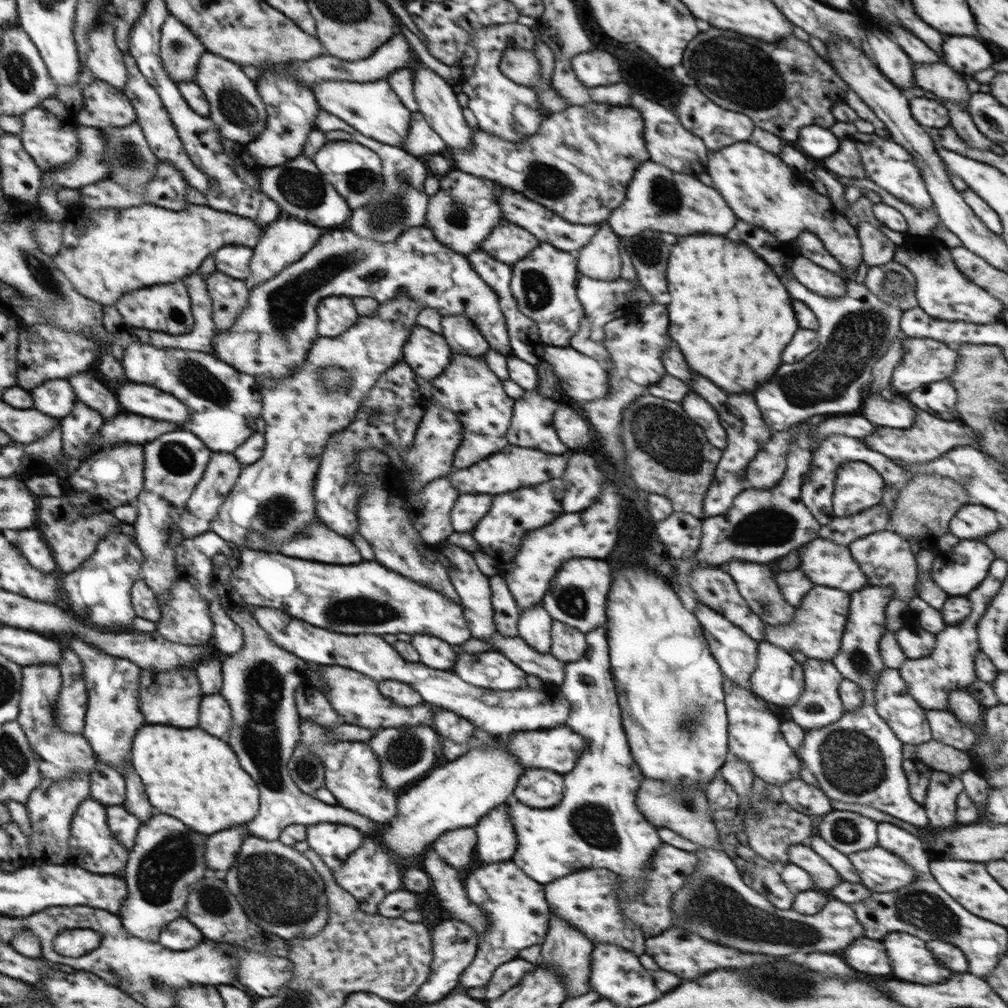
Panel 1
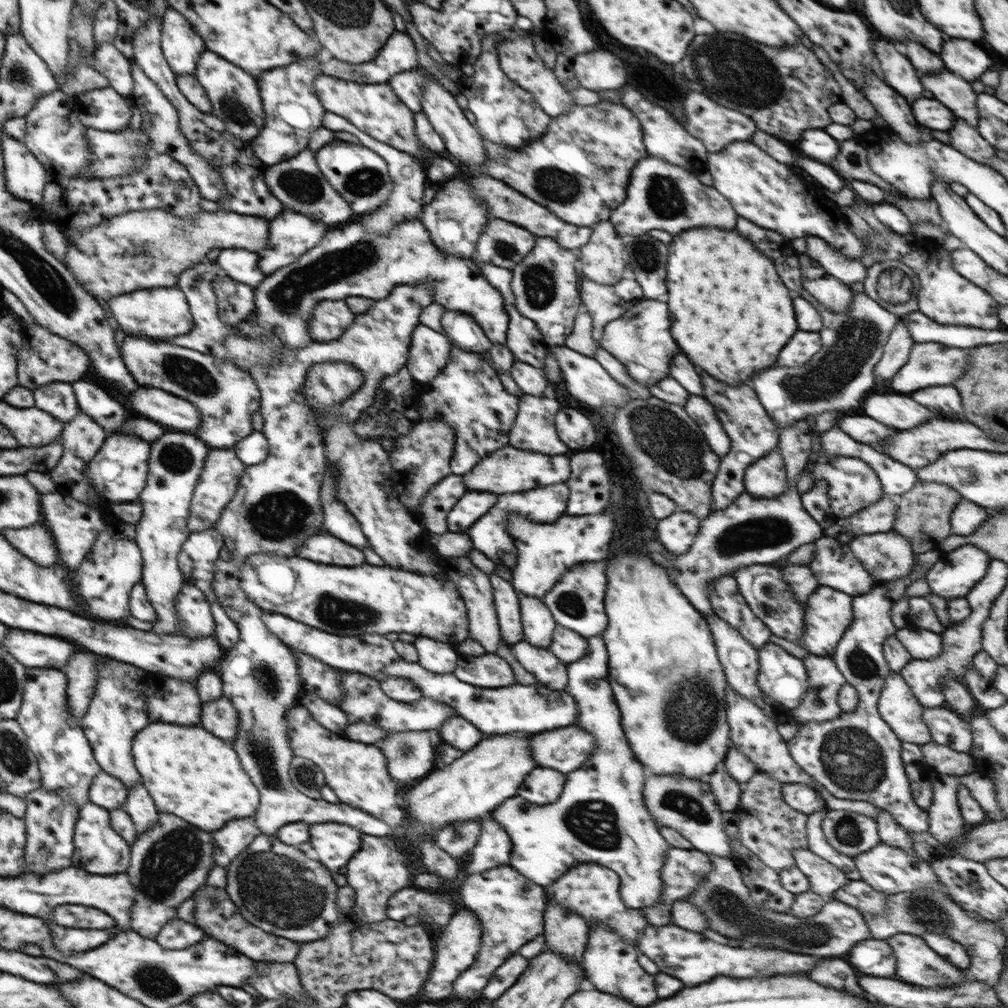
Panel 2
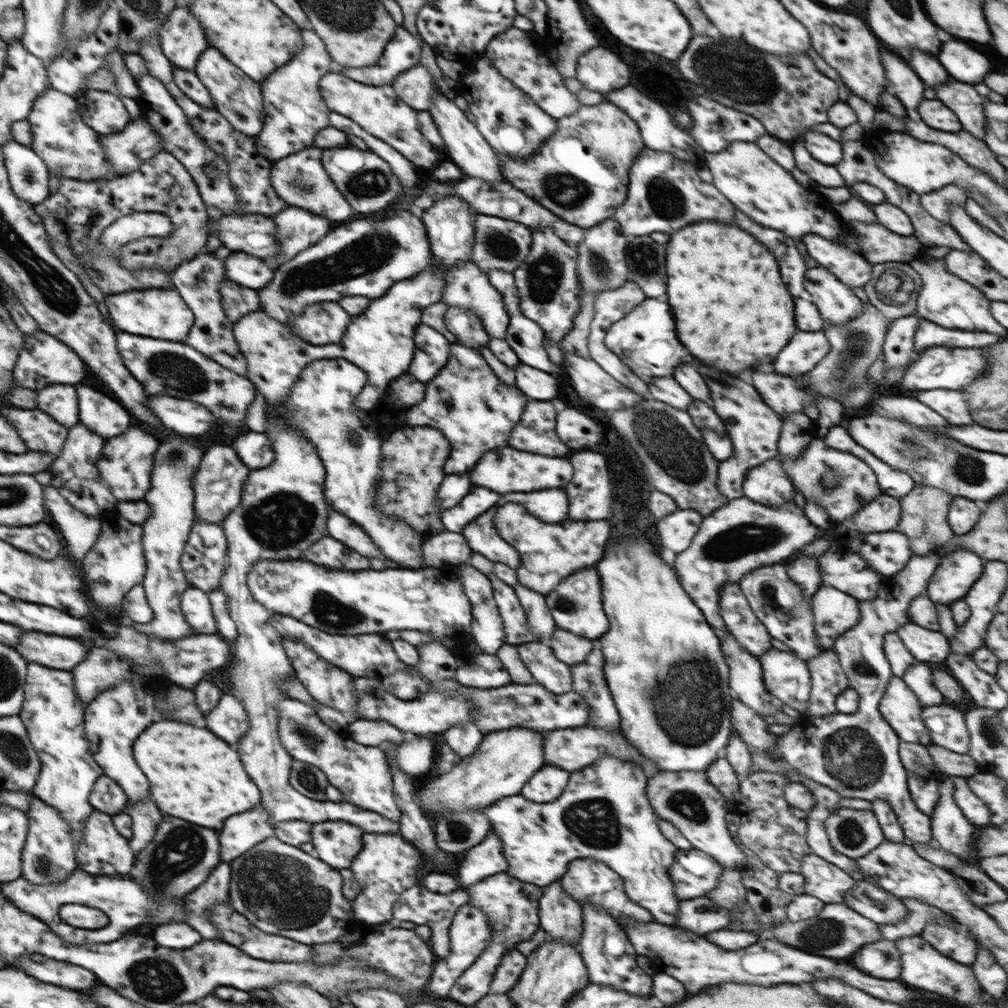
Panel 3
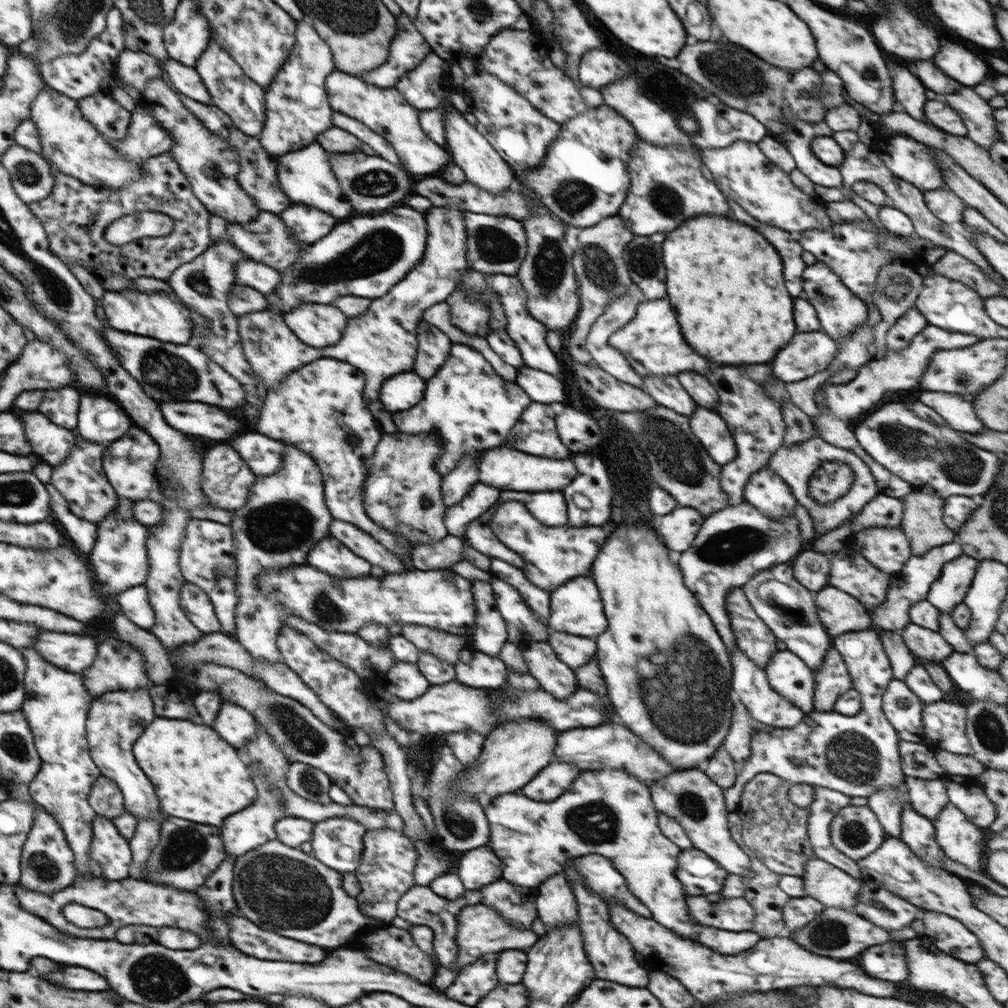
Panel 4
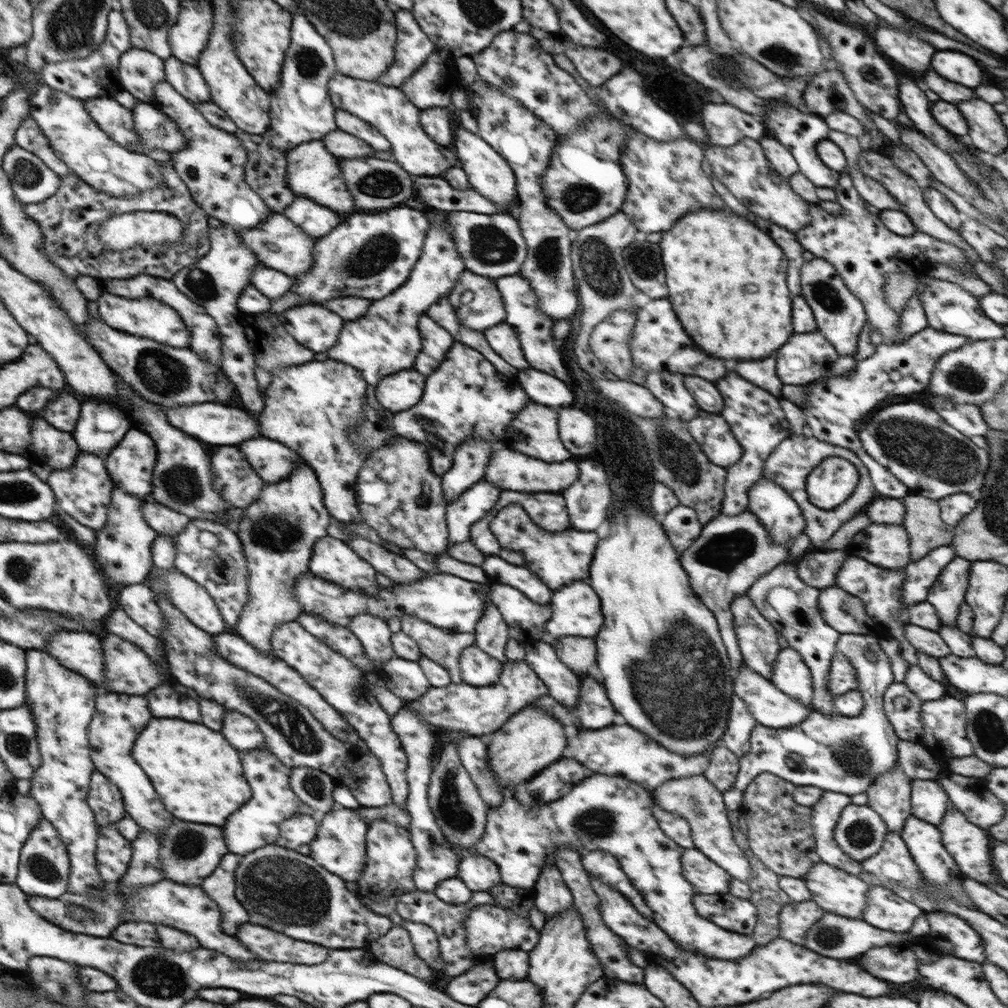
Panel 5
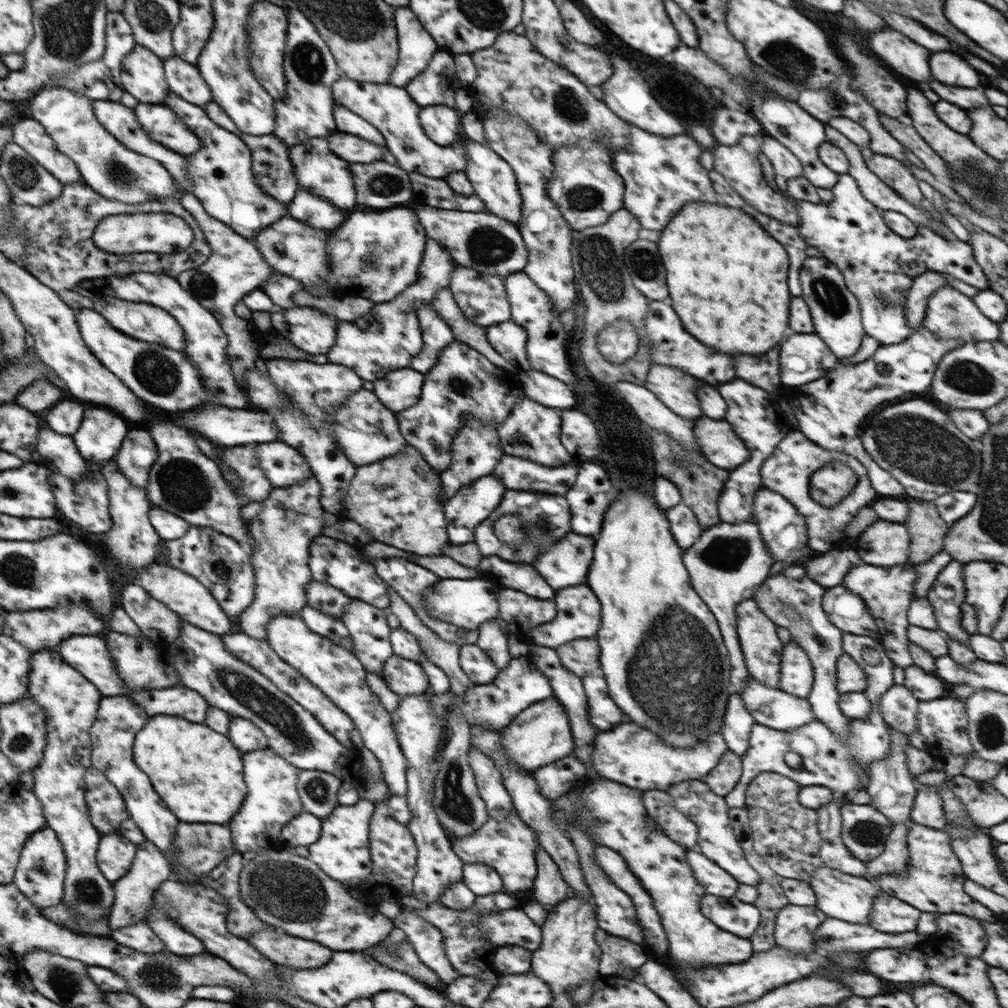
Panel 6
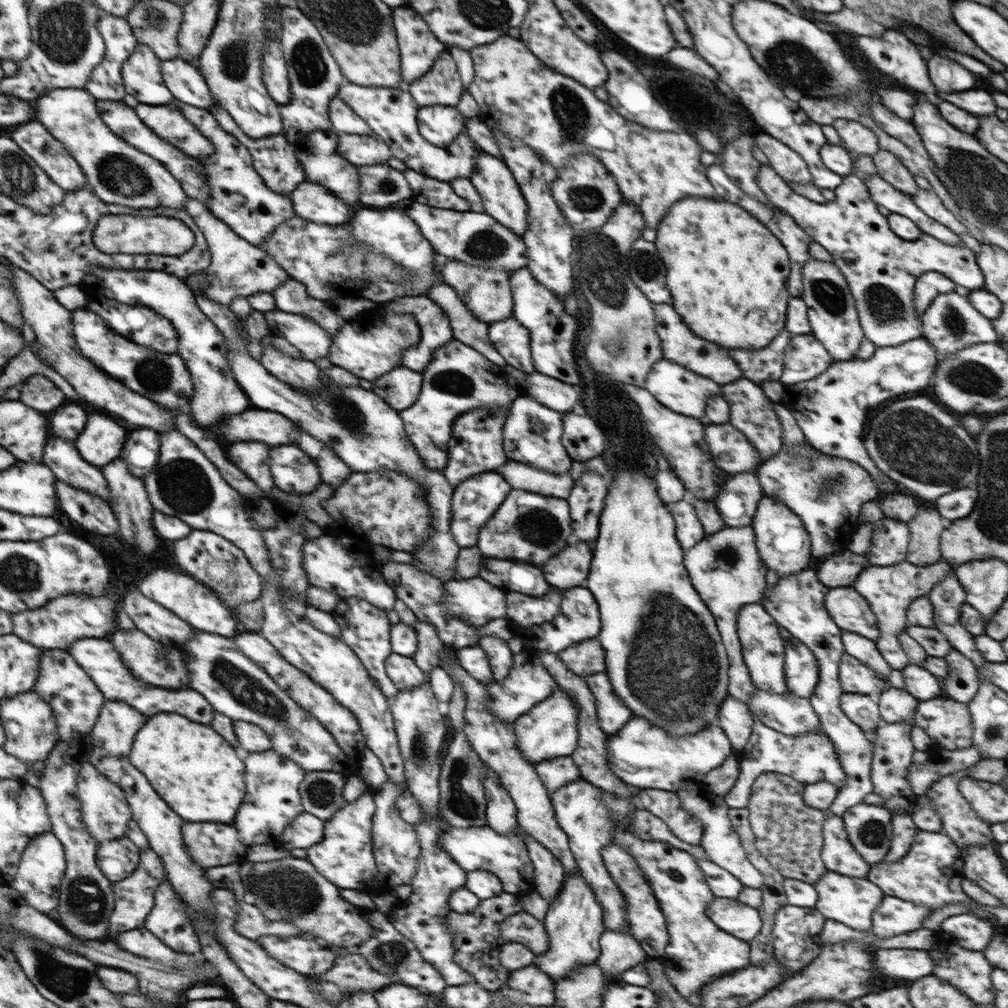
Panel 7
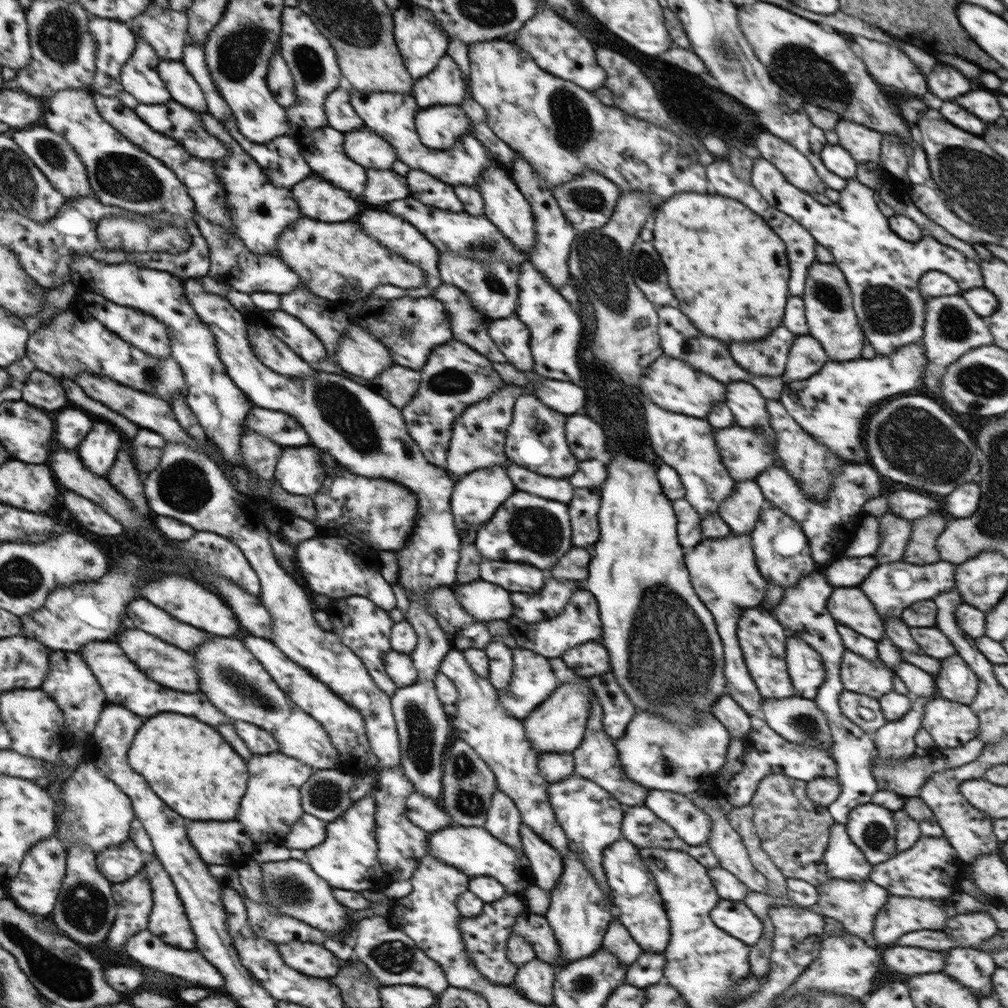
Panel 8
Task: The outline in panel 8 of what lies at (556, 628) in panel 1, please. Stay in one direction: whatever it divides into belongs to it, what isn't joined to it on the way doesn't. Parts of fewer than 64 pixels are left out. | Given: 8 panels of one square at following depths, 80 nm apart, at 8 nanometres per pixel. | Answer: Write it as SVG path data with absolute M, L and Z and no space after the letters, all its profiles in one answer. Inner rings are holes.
M600 640L568 649L561 658L581 678L611 672L609 650L606 650Z

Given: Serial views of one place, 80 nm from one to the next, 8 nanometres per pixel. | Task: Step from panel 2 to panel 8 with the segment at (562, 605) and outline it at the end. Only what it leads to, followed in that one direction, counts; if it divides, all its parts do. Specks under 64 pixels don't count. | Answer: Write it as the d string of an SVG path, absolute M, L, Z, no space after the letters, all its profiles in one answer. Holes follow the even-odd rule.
M586 588L576 589L566 606L558 617L546 619L544 622L528 622L524 623L519 618L512 616L507 620L511 635L515 638L518 646L524 649L530 649L540 656L546 658L561 658L568 649L575 646L600 640L603 630L601 618L599 615L599 606L595 596Z

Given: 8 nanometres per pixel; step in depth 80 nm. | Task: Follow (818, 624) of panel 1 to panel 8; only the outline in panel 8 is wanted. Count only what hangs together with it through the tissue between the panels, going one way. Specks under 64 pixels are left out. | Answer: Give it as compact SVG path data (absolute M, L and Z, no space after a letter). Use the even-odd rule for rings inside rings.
M859 586L834 587L828 597L827 607L837 624L843 624L875 641L885 635L883 620Z

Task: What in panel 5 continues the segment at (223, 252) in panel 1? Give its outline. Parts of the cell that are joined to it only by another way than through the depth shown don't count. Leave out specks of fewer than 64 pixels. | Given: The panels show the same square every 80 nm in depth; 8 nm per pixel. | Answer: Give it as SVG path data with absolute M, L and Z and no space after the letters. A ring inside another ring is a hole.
M258 265L253 268L250 282L253 287L256 287L272 301L288 293L289 288L294 284L292 277L265 265Z

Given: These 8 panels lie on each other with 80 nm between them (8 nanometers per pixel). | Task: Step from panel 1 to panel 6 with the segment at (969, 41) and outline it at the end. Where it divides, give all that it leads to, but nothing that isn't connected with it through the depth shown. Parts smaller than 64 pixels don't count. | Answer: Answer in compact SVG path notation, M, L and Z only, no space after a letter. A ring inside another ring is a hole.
M936 52L930 58L930 70L936 80L948 86L976 88L980 84L980 74L960 56L952 52Z

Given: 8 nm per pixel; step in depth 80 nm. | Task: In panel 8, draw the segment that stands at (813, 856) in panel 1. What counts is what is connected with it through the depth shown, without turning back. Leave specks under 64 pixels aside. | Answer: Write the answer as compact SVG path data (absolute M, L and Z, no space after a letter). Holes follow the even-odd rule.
M830 877L824 884L817 886L819 894L818 902L813 906L812 910L819 913L824 918L832 918L842 924L846 933L852 934L866 942L866 945L876 948L880 946L878 941L874 939L874 927L876 926L876 916L880 913L880 909L884 908L888 903L889 892L878 886L875 882L868 881L851 881Z

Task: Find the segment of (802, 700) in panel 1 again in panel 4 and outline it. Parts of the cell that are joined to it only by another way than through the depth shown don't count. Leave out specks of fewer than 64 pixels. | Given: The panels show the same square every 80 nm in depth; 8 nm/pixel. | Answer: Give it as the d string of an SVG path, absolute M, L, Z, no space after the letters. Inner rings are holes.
M830 648L819 669L813 673L815 711L820 713L833 711L836 699L853 688L853 682L842 655L836 649Z

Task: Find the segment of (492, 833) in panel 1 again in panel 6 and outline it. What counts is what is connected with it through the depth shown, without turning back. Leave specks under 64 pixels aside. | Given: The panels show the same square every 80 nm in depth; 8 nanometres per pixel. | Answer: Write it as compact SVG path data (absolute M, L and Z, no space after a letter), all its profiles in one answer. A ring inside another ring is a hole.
M463 863L462 881L476 896L501 892L504 888L496 870L484 863Z

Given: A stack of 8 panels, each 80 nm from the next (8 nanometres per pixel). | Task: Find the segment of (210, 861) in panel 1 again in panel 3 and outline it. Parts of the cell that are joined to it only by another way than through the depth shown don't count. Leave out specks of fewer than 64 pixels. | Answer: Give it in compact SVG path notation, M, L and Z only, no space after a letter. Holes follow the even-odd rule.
M250 810L232 816L224 822L220 830L221 862L231 862L236 856L248 852L262 840L275 835L274 825L269 822L269 814L264 810Z

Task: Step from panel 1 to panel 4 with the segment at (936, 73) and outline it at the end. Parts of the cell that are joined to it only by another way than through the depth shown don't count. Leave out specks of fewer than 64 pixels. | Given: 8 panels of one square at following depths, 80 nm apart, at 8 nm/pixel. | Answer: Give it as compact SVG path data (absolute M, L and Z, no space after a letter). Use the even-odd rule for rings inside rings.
M962 86L958 92L942 98L948 106L952 106L962 116L967 135L976 144L989 150L991 144L999 139L995 120L992 120L992 108L972 88Z

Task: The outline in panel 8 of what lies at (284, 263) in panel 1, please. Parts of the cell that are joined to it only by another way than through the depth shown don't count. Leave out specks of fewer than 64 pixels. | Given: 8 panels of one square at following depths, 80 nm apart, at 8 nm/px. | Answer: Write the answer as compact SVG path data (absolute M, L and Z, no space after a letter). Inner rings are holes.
M316 176L305 178L295 184L291 191L302 216L314 220L322 220L322 222L352 221L356 218L356 214L360 214L360 210L362 210L362 202L359 202L358 199L350 198L348 192L344 192L340 188L334 188L332 184L328 184L326 180L316 178Z

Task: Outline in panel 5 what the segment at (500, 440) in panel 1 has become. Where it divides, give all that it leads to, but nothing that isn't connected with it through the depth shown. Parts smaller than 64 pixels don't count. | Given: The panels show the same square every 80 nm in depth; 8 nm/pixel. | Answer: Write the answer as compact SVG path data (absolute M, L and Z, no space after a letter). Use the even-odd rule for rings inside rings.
M456 342L436 370L426 377L420 402L390 416L396 435L428 446L432 471L444 475L452 467L456 448L472 437L499 443L508 424L530 403L516 378L499 374L494 365L476 349Z

